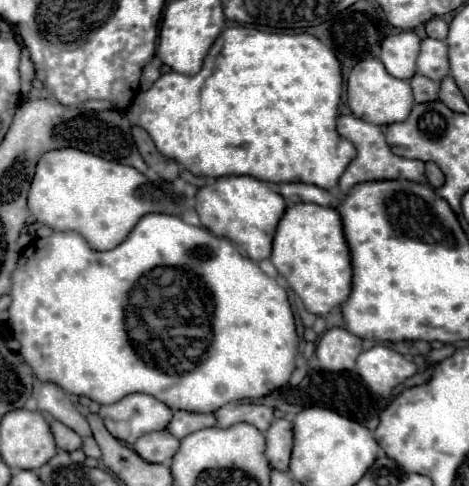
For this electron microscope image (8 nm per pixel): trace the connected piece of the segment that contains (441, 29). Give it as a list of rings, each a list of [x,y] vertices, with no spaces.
[[[434,17],[434,19],[430,19],[426,23],[426,33],[428,33],[428,37],[434,37],[434,39],[444,41],[446,35],[448,35],[448,25],[440,17]]]

